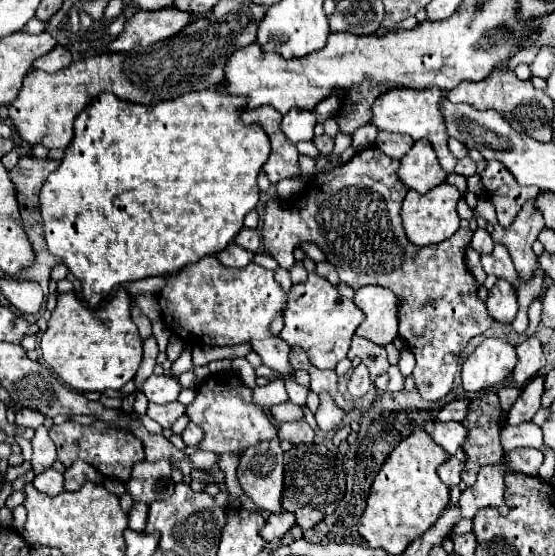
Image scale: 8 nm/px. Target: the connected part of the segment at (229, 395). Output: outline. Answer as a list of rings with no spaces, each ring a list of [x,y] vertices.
[[[231,371],[211,375],[207,381],[203,381],[197,389],[197,397],[191,405],[187,405],[185,415],[189,421],[200,426],[204,433],[201,443],[197,449],[201,451],[211,451],[217,457],[217,463],[207,469],[207,473],[217,481],[225,483],[225,473],[219,467],[221,455],[241,455],[245,449],[261,443],[261,441],[271,441],[277,437],[277,427],[267,419],[267,415],[253,405],[251,399],[251,389],[245,387],[245,383]]]

